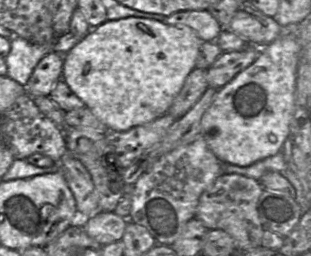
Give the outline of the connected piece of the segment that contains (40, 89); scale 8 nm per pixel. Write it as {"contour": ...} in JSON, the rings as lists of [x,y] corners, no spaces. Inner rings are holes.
{"contour":[[[50,52],[34,68],[26,86],[26,93],[31,97],[49,97],[55,84],[62,79],[63,56]]]}

